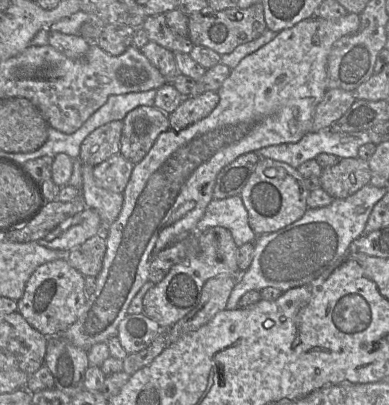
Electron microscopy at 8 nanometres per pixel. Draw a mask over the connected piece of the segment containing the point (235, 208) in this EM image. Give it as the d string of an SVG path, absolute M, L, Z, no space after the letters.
M240 196L213 199L197 223L196 233L217 226L229 230L238 247L250 242L255 243L257 239L250 227L248 212Z

